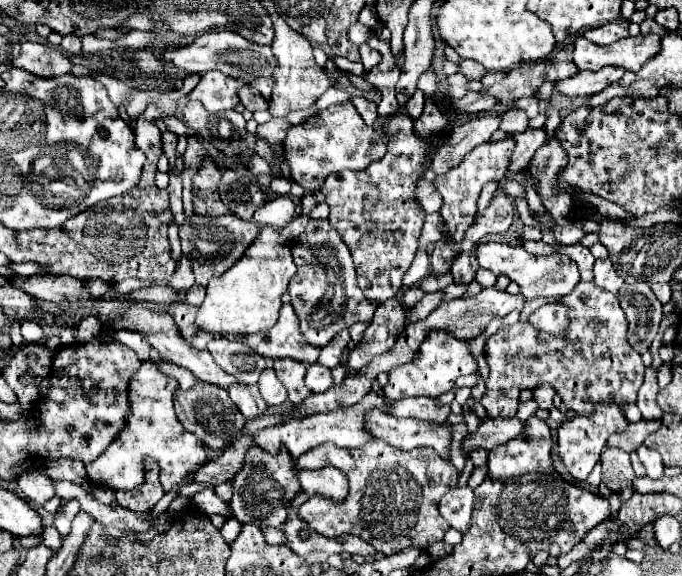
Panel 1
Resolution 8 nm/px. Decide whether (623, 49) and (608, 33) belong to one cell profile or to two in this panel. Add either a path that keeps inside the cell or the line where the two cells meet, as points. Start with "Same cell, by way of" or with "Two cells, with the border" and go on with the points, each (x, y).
Two cells, with the border (582, 34), (590, 42), (593, 42), (594, 44), (610, 45), (614, 42), (617, 42), (618, 40), (621, 40), (622, 38), (627, 38), (631, 33)

